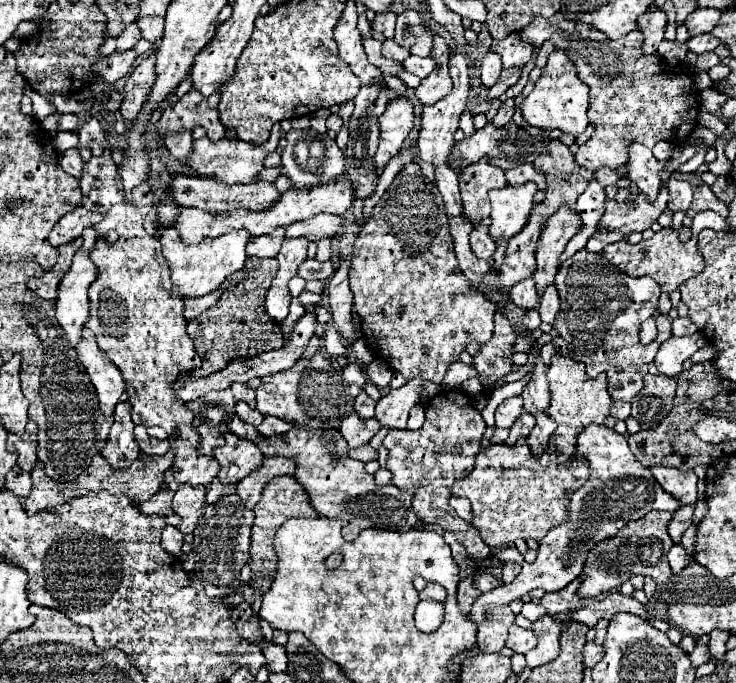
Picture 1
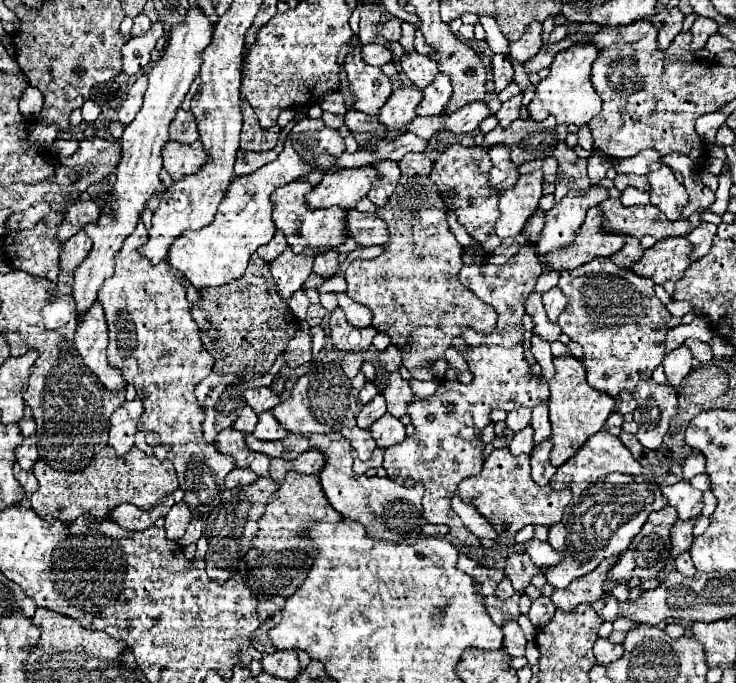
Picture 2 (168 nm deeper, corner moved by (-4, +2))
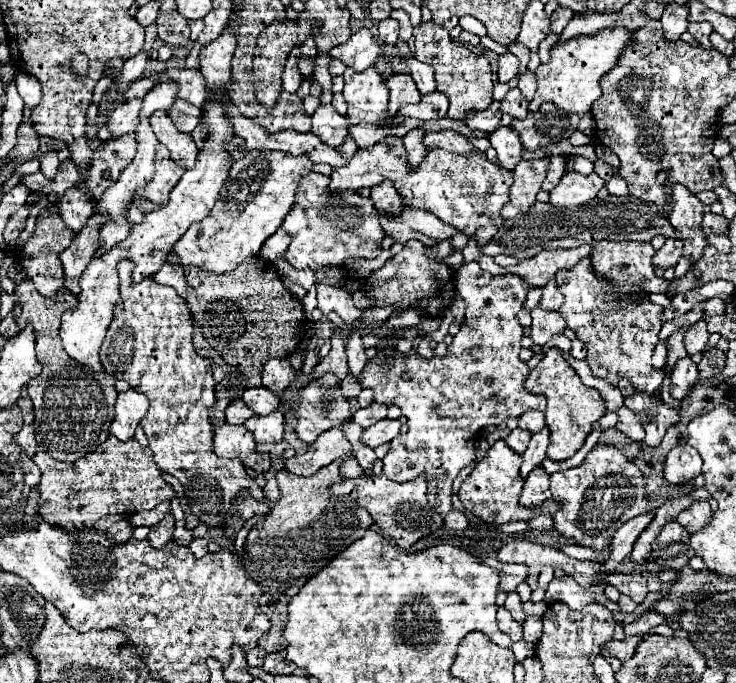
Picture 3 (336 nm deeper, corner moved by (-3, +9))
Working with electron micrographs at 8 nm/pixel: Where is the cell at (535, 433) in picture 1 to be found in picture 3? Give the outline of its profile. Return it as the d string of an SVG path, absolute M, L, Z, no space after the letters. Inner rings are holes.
M538 465L534 469L534 473L530 473L524 481L524 491L522 491L522 505L532 507L532 505L540 505L542 501L550 499L550 483L548 483L548 473L544 471L542 465Z

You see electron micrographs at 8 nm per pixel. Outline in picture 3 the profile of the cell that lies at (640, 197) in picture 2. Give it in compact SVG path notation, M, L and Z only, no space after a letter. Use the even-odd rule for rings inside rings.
M612 177L608 183L606 183L610 195L628 195L628 187L626 187L626 181L622 177Z

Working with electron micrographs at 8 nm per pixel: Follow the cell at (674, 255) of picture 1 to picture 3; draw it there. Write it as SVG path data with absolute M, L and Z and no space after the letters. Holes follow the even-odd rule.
M666 239L666 243L656 251L652 263L654 267L662 267L662 269L668 269L668 267L676 267L678 259L682 257L682 239Z

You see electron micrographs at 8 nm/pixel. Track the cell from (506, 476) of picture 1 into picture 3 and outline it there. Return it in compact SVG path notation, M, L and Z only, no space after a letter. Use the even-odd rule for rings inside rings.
M496 441L488 449L484 459L476 463L472 473L460 485L458 497L460 497L462 505L470 513L480 517L484 523L494 525L494 527L510 523L510 521L530 521L532 517L544 515L544 513L554 515L554 511L558 511L558 507L560 507L560 503L556 499L548 499L536 507L520 505L520 493L524 487L524 479L520 475L520 465L522 465L522 457L516 451L512 451L504 441Z

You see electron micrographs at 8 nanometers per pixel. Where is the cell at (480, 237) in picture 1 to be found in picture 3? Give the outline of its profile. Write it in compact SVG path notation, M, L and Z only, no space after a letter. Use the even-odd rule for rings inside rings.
M386 137L384 141L368 149L358 149L348 165L334 169L330 175L330 189L360 191L364 187L378 185L384 179L390 179L394 183L396 191L406 199L408 207L434 213L438 219L456 227L464 235L478 239L480 247L486 245L502 227L500 209L508 203L508 191L514 183L512 171L492 163L484 151L458 155L436 147L412 171L406 161L402 139Z

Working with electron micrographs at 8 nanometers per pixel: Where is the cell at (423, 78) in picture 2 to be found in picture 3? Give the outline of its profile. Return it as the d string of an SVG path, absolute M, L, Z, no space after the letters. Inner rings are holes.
M398 41L398 43L396 43L396 47L400 49L400 55L402 55L402 59L404 59L404 63L406 63L406 67L408 67L408 71L410 71L412 79L416 81L418 91L420 91L422 95L424 95L424 93L432 93L432 91L436 89L434 69L432 69L430 65L422 63L422 61L418 61L418 59L416 59L416 55L412 55L412 51L410 51L408 43Z

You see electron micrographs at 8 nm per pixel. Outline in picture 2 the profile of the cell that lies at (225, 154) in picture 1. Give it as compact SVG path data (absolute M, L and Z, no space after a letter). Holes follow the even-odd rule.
M169 140L163 148L163 168L175 180L195 174L195 170L199 170L199 166L203 166L205 160L207 160L207 154L199 140L193 144L181 144L181 142Z

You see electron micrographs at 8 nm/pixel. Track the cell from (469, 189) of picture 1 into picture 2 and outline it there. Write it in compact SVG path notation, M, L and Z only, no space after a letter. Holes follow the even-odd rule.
M497 144L497 146L489 148L489 156L491 156L491 162L493 162L493 170L491 170L489 180L491 180L491 186L497 192L503 192L503 190L511 188L519 178L517 166L511 162L509 152L511 150L509 150L507 144Z

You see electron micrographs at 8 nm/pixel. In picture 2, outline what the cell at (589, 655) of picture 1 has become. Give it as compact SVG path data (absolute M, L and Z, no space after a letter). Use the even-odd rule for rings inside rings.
M599 638L593 646L593 652L595 652L595 658L597 658L597 664L611 664L615 660L619 660L623 656L623 646L621 644L611 644L607 638Z

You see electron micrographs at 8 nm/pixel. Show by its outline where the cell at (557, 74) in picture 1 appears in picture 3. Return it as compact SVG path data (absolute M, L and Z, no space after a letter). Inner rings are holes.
M616 27L610 31L600 31L598 35L592 35L592 37L580 35L580 37L570 39L568 43L554 45L550 51L550 61L536 69L538 91L534 99L530 101L528 109L538 111L542 103L550 101L558 109L568 111L568 113L578 113L578 115L588 113L592 103L602 95L598 79L614 67L614 63L618 61L628 41L630 41L630 33L622 27Z

